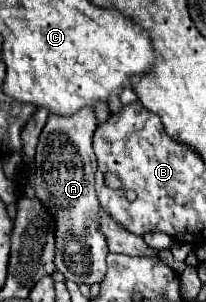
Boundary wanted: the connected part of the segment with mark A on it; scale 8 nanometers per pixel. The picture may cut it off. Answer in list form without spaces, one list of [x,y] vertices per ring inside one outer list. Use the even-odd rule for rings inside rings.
[[[85,107],[85,111],[77,111],[77,115],[49,115],[41,135],[39,135],[39,145],[37,145],[37,167],[35,167],[35,197],[41,199],[41,203],[49,209],[49,213],[57,221],[57,255],[55,255],[55,265],[57,269],[65,275],[67,281],[75,281],[77,285],[99,285],[105,279],[105,257],[109,253],[105,237],[97,231],[97,209],[99,209],[99,199],[95,193],[95,171],[97,171],[97,159],[93,153],[91,137],[97,129],[97,119],[93,109]]]

